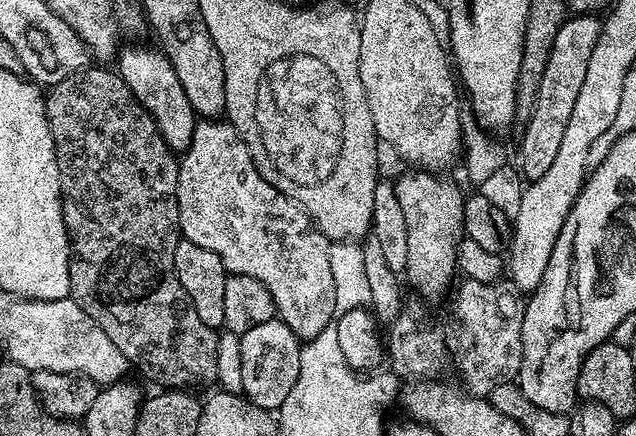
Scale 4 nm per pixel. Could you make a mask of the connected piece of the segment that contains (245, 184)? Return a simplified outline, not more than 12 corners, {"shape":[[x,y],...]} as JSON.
{"shape":[[232,125],[179,157],[183,239],[258,278],[302,342],[336,316],[330,241]]}

